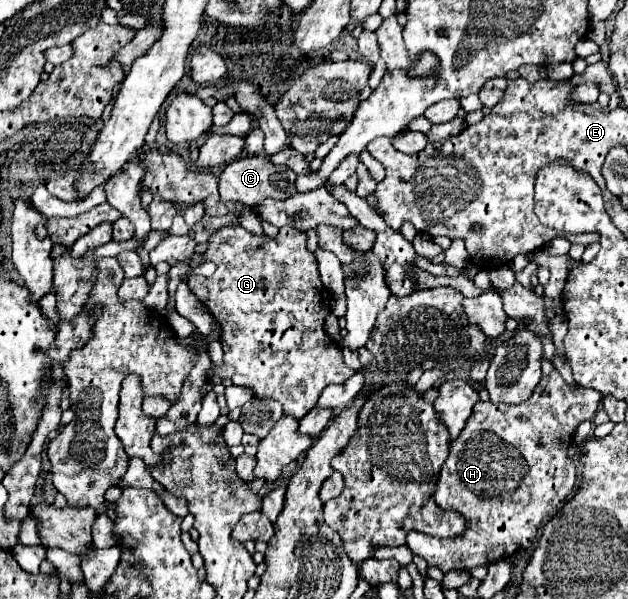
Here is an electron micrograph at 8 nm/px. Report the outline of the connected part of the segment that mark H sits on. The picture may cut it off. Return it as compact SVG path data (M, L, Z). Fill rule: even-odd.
M557 370L543 374L541 382L533 390L531 398L523 404L493 404L477 402L473 416L467 426L451 444L449 458L441 468L441 476L435 490L435 502L443 508L457 510L465 518L465 532L455 538L433 538L421 532L411 532L407 536L407 546L413 554L421 556L429 566L437 566L441 572L449 570L471 570L475 566L489 566L497 560L511 558L523 548L531 548L539 526L555 512L573 492L575 486L575 464L567 456L571 436L577 426L591 420L599 408L601 394L591 388L569 386Z

